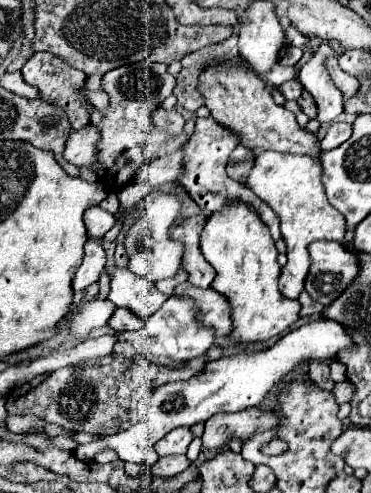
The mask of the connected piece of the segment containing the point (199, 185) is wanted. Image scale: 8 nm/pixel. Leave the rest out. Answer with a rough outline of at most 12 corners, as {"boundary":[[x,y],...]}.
{"boundary":[[213,116],[197,118],[179,182],[205,210],[251,202],[281,240],[279,216],[225,172],[241,138]]}

